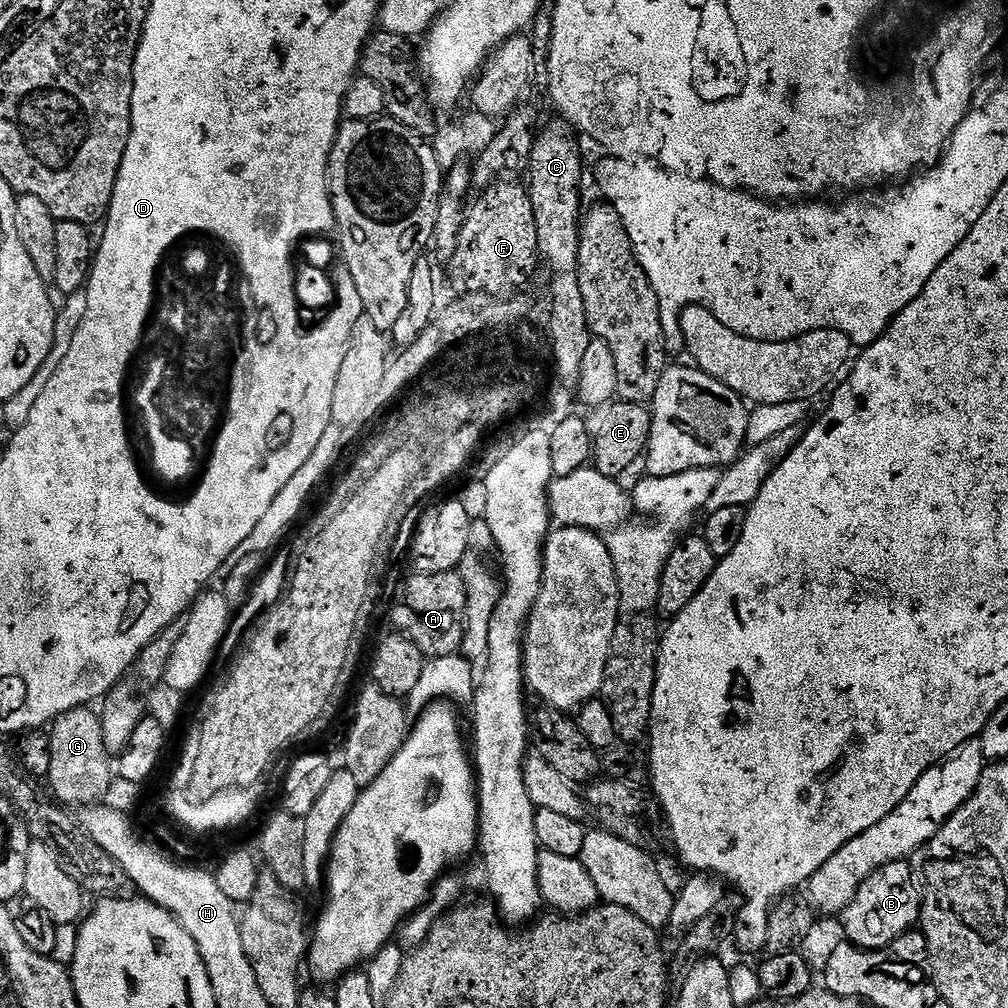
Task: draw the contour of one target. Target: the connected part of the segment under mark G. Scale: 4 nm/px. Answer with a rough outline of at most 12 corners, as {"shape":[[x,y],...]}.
{"shape":[[64,712],[46,780],[66,806],[99,803],[114,780],[99,713]]}

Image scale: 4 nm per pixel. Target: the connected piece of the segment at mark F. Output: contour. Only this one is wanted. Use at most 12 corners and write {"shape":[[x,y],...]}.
{"shape":[[497,179],[471,201],[446,268],[500,290],[538,264],[529,189]]}

